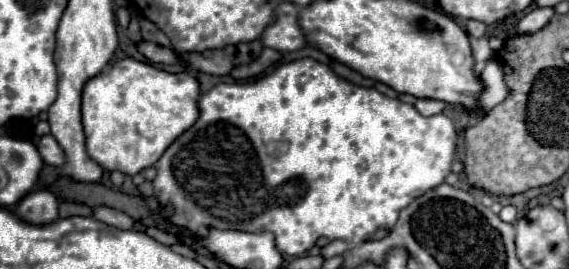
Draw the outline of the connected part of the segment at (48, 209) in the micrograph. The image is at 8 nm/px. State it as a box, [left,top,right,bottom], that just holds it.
[16,190,58,224]

